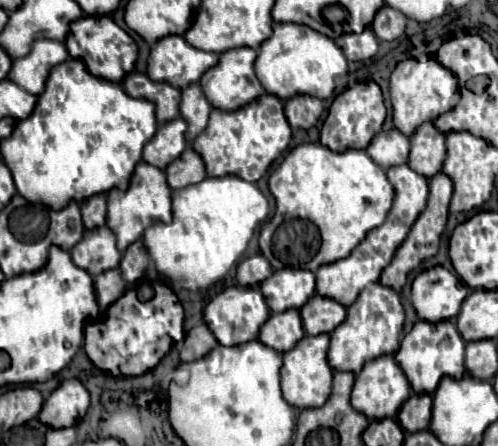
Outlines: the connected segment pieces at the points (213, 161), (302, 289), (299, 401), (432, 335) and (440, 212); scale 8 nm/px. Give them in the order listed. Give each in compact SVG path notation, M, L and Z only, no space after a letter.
M263 94L235 112L215 108L207 128L191 142L191 146L203 156L207 176L235 174L247 182L257 182L269 170L273 160L289 146L289 140L291 128L283 114L283 102L277 96Z
M277 270L261 284L263 298L271 312L285 312L287 308L301 308L315 294L315 274L311 270Z
M329 334L319 336L305 336L299 344L283 354L283 368L281 368L281 392L283 398L293 408L319 408L327 402L331 394L331 378L333 370L327 364L327 348L329 348Z
M419 320L413 326L413 330L403 338L399 352L395 354L395 360L403 368L407 380L415 392L431 394L431 392L435 392L435 388L443 376L461 378L465 374L463 350L465 350L465 340L459 336L453 320L439 322L439 324Z
M443 172L435 174L431 180L429 180L429 204L427 208L421 212L421 216L417 218L417 222L413 224L409 236L405 238L405 242L399 246L395 258L391 260L391 264L383 270L381 274L381 284L393 288L393 290L401 290L405 280L407 280L407 274L417 268L425 258L431 258L437 254L439 250L439 240L441 240L441 232L447 224L447 214L449 214L449 200L451 200L451 194L453 194L453 182L449 180L449 176L445 176Z

